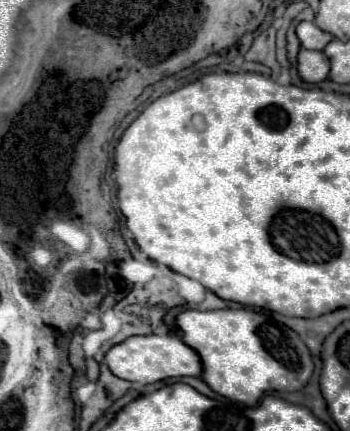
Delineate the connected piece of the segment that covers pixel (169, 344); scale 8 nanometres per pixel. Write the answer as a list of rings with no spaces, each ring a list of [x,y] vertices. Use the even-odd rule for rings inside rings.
[[[135,335],[125,339],[123,343],[111,347],[105,355],[105,363],[113,371],[113,375],[125,379],[125,381],[137,381],[137,383],[155,383],[169,377],[185,377],[195,375],[199,377],[203,371],[201,359],[195,349],[183,343],[177,335]]]

